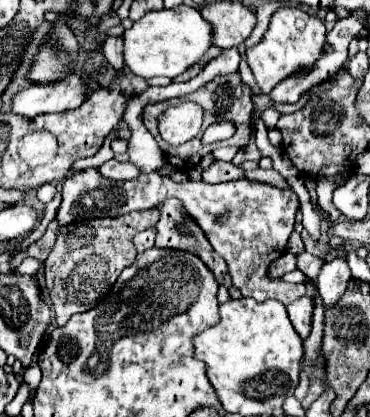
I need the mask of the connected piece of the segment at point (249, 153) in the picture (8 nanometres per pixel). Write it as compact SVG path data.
M251 119L250 142L246 147L244 147L244 154L239 154L238 152L237 155L233 158L232 163L235 166L241 166L241 164L244 163L239 161L259 161L262 158L262 155L255 144L255 134L256 134L256 130L254 127L254 122L253 119Z

